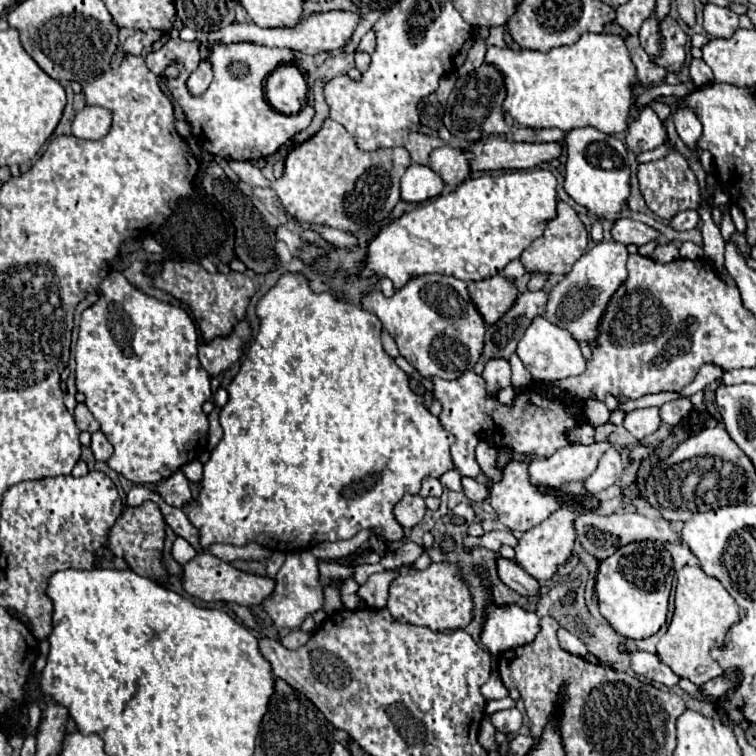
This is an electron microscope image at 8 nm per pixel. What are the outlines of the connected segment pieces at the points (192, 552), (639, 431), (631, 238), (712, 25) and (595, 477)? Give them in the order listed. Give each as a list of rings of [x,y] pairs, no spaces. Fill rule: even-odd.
[[[176,538],[174,540],[174,546],[172,546],[172,556],[174,556],[174,560],[178,562],[178,564],[186,564],[188,560],[192,560],[194,556],[198,554],[198,550],[192,546],[192,544],[188,544],[184,538]]]
[[[642,408],[642,410],[632,410],[624,416],[624,428],[638,440],[644,436],[652,434],[660,426],[660,414],[658,408]]]
[[[622,218],[618,220],[614,226],[612,226],[612,236],[616,242],[622,242],[622,244],[636,244],[636,246],[642,246],[646,242],[660,242],[662,240],[662,234],[656,230],[656,228],[650,228],[642,222],[636,222],[632,218]]]
[[[706,4],[704,8],[704,30],[714,38],[732,38],[738,30],[738,14],[730,8],[720,8],[716,4]]]
[[[610,448],[602,458],[600,458],[600,464],[596,468],[596,472],[584,482],[586,484],[586,490],[590,494],[596,494],[612,484],[618,482],[618,478],[622,476],[624,468],[622,468],[622,462],[620,462],[620,454],[616,448]]]

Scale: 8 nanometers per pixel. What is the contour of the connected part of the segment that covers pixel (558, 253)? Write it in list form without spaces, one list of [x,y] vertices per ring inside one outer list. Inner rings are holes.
[[[542,164],[539,167],[554,172],[554,176],[556,176],[558,182],[556,187],[557,197],[559,200],[564,200],[564,202],[558,202],[558,216],[552,218],[552,220],[548,222],[544,234],[542,234],[540,238],[536,238],[536,240],[522,252],[520,262],[522,262],[522,266],[526,268],[528,274],[530,274],[530,272],[568,274],[568,272],[572,270],[574,262],[586,252],[586,244],[588,244],[588,232],[586,232],[582,220],[578,218],[578,214],[582,214],[582,216],[586,214],[586,216],[590,216],[590,218],[598,218],[598,216],[594,216],[594,214],[588,212],[584,206],[580,206],[580,204],[572,202],[572,198],[568,198],[568,194],[566,194],[564,190],[564,176],[560,174],[556,168],[552,168],[552,166],[548,164]],[[566,202],[568,202],[570,206],[568,206]],[[576,212],[578,212],[578,214],[576,214]]]

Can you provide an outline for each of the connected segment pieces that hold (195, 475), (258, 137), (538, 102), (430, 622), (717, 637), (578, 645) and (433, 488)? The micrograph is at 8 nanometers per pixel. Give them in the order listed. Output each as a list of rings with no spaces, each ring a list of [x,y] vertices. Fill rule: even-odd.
[[[192,460],[192,462],[184,464],[180,470],[184,472],[184,476],[186,476],[188,480],[200,482],[200,478],[202,478],[202,462],[200,462],[200,460]]]
[[[180,38],[168,40],[160,50],[150,52],[146,56],[146,66],[154,74],[162,74],[164,68],[174,58],[178,58],[184,64],[184,70],[176,80],[170,80],[170,94],[184,110],[192,130],[192,138],[198,140],[198,144],[214,156],[220,156],[224,160],[255,161],[262,156],[274,154],[294,134],[308,128],[314,118],[312,106],[302,108],[294,116],[286,116],[286,114],[274,112],[270,104],[264,100],[264,80],[268,78],[268,74],[280,64],[296,62],[292,50],[288,48],[268,48],[268,46],[258,46],[250,42],[212,46],[208,60],[212,62],[214,78],[212,78],[212,84],[206,88],[206,92],[200,96],[192,96],[186,86],[188,76],[196,70],[200,62],[196,42],[184,42]]]
[[[582,34],[576,44],[556,50],[512,50],[490,46],[485,62],[504,74],[504,116],[528,128],[560,128],[564,132],[592,126],[606,134],[626,130],[632,108],[630,86],[636,82],[636,66],[620,36]]]
[[[432,562],[428,568],[418,570],[412,564],[402,564],[396,570],[396,578],[390,582],[388,610],[394,620],[416,626],[426,626],[436,632],[450,634],[452,630],[466,628],[472,618],[472,594],[468,582],[460,574],[460,566],[454,562]]]
[[[684,566],[676,582],[676,608],[668,632],[658,642],[658,658],[668,664],[678,676],[694,684],[704,684],[722,674],[720,664],[710,656],[714,646],[720,646],[726,632],[738,618],[738,604],[728,590],[712,576],[704,574],[700,566]]]
[[[566,628],[558,630],[558,640],[560,640],[560,646],[564,650],[568,650],[570,654],[574,654],[574,656],[586,656],[586,652],[588,652],[586,644],[578,636],[570,634]]]
[[[424,478],[418,494],[420,494],[422,498],[426,498],[426,496],[440,496],[442,490],[444,490],[444,488],[442,488],[442,484],[440,484],[438,478]]]

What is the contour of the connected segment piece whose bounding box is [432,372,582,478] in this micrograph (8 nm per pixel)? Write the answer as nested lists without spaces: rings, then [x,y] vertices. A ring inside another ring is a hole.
[[[476,372],[462,374],[456,380],[434,378],[432,382],[434,382],[434,398],[440,400],[442,404],[440,422],[448,432],[456,436],[456,442],[452,444],[452,450],[450,450],[452,460],[456,464],[456,470],[462,476],[470,476],[470,478],[476,478],[480,474],[474,448],[482,438],[486,438],[488,442],[496,446],[508,446],[520,454],[532,454],[532,456],[546,458],[546,456],[552,456],[558,448],[568,444],[566,430],[578,424],[578,420],[572,416],[582,414],[580,404],[566,406],[558,400],[548,400],[536,394],[536,390],[532,388],[522,390],[516,396],[512,406],[502,406],[494,396],[486,392],[482,376],[478,376]]]

